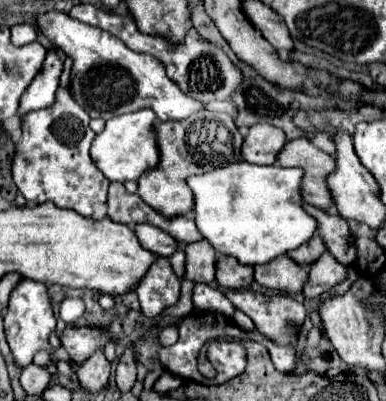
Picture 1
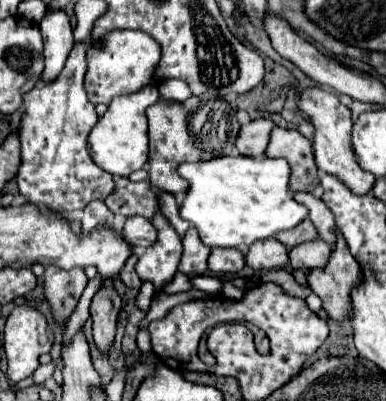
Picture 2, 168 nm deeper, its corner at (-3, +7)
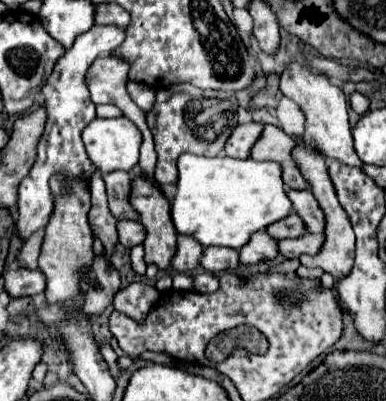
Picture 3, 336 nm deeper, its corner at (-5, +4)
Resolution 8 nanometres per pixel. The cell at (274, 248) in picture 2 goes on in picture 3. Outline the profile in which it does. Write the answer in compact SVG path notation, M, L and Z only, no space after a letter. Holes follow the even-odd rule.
M255 232L255 236L251 236L251 242L241 248L239 262L257 264L263 260L273 260L277 254L277 242L271 236L267 236L267 232Z

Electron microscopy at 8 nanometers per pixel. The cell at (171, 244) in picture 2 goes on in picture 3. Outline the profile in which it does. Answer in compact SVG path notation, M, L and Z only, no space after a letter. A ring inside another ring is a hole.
M139 174L139 176L133 178L129 204L133 204L133 208L139 212L141 224L143 224L143 228L147 232L145 242L143 242L143 246L145 246L145 262L147 264L151 264L151 262L157 264L159 270L169 268L169 262L175 256L175 248L177 248L177 232L175 232L175 228L171 224L171 204L169 204L169 200L165 198L161 188L153 180L149 180L143 174Z

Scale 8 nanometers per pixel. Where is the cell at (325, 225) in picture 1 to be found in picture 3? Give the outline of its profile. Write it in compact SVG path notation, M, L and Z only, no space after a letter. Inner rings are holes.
M285 188L293 210L299 214L299 218L307 224L307 232L323 232L323 210L319 208L315 196L309 190L293 190Z

